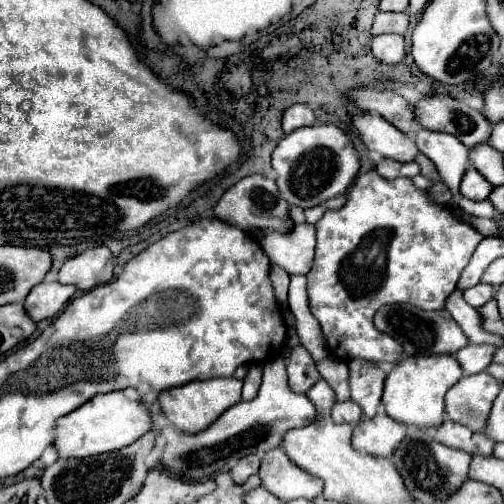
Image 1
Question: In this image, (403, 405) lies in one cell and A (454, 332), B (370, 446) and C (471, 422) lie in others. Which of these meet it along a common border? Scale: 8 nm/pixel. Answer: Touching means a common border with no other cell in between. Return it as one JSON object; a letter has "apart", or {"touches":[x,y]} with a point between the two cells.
{"A":{"touches":[429,355]},"B":{"touches":[393,418]},"C":{"touches":[445,395]}}

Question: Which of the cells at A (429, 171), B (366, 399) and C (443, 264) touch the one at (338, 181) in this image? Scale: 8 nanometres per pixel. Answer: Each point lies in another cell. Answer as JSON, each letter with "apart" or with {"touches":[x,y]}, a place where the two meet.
{"A":"apart","B":"apart","C":{"touches":[351,185]}}

